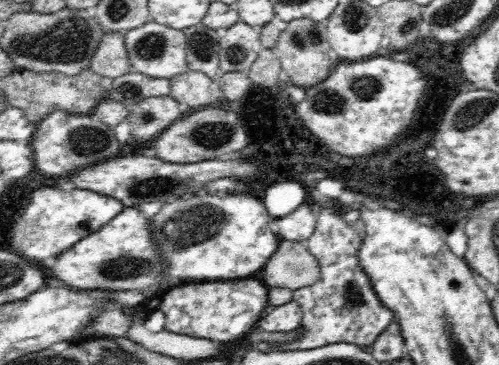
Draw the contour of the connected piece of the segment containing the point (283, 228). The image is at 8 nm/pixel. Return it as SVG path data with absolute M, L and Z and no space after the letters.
M301 204L293 213L274 221L280 239L304 242L317 225L317 212Z

